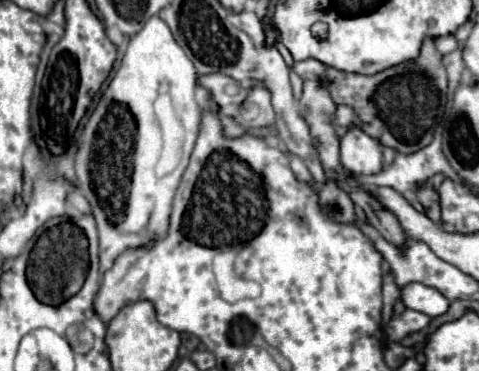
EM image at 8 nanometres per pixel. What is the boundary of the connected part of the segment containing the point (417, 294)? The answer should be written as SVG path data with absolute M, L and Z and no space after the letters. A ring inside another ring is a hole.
M410 283L402 289L402 303L406 309L414 309L420 313L426 313L430 317L444 315L450 307L450 301L440 295L436 289L422 285L422 283Z

